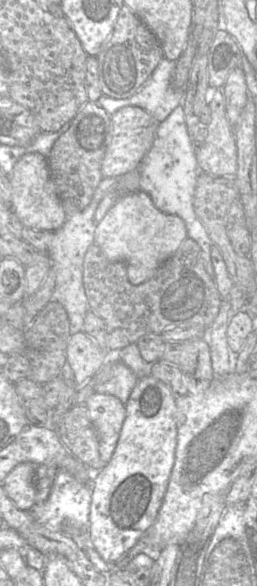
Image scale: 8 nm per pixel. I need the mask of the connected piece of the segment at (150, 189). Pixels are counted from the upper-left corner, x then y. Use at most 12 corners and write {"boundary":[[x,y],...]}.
{"boundary":[[178,106],[158,123],[139,190],[184,221],[216,283],[213,243],[193,207],[200,172]]}

